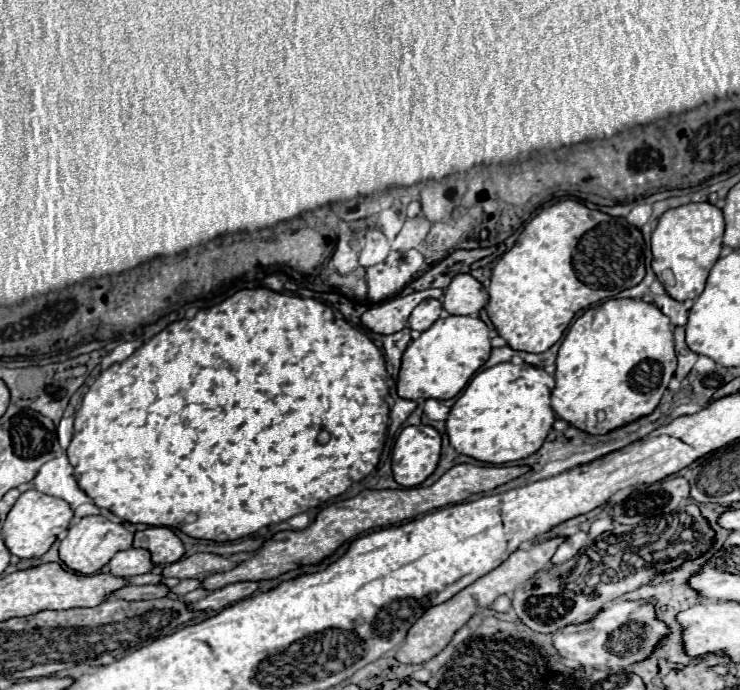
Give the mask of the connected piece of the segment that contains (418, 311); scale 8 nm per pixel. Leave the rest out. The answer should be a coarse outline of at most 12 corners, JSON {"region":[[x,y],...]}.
{"region":[[421,301],[409,315],[409,327],[429,329],[443,315],[441,301]]}

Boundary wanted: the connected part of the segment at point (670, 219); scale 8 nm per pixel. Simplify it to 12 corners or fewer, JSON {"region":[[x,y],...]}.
{"region":[[687,203],[651,235],[657,277],[673,299],[701,295],[721,253],[723,213]]}

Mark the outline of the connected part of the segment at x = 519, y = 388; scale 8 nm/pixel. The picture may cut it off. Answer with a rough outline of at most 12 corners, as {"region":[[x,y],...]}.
{"region":[[475,373],[445,421],[457,453],[495,465],[543,445],[553,375]]}

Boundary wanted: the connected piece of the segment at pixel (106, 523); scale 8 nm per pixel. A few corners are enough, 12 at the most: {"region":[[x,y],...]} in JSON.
{"region":[[103,515],[69,527],[59,557],[83,575],[97,573],[133,533]]}

